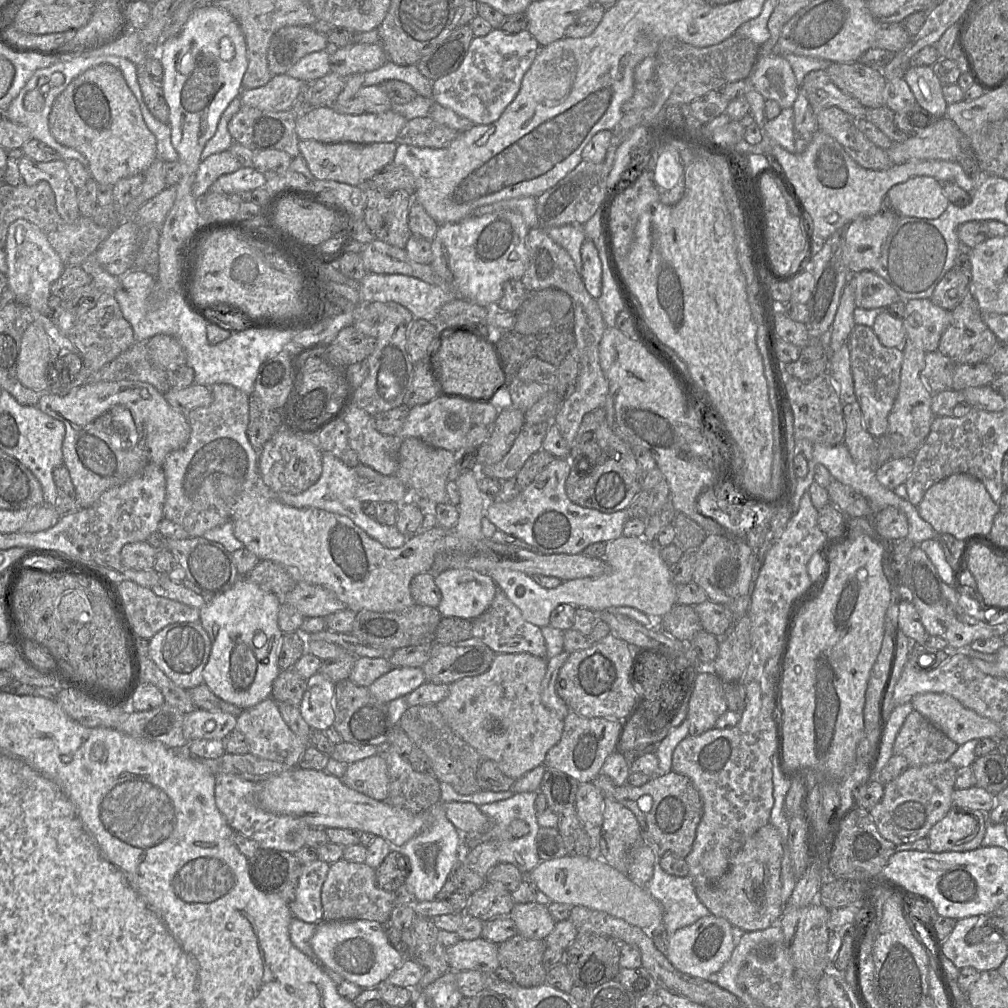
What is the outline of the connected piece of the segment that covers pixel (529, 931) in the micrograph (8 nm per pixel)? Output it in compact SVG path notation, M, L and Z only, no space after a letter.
M535 901L514 904L508 916L514 921L518 934L528 939L544 940L556 924L547 905Z

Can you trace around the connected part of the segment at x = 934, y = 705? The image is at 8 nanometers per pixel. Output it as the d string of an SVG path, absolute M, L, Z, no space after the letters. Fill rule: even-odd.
M921 693L911 700L913 710L919 712L958 746L972 740L1007 738L992 720L964 707L947 694Z

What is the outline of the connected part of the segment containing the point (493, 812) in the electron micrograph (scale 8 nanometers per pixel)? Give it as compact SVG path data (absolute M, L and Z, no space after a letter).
M538 792L515 793L511 798L478 806L480 811L493 820L493 828L480 837L480 844L499 840L509 824L520 819L531 824L531 831L539 830L534 802Z

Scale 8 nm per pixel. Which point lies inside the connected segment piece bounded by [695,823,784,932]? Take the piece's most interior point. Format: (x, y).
(748, 895)

